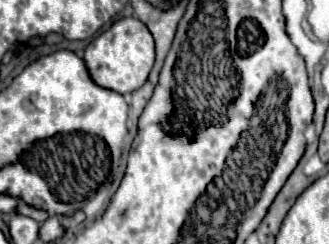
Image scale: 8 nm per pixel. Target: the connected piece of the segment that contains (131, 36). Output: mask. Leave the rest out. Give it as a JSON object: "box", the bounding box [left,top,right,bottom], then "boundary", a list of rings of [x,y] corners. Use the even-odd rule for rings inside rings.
{"box":[84,17,154,95],"boundary":[[[136,17],[118,19],[108,31],[98,35],[86,47],[84,61],[86,61],[86,67],[88,67],[90,75],[92,75],[92,79],[100,87],[118,91],[122,95],[132,93],[132,91],[140,89],[146,83],[148,73],[150,73],[150,69],[154,65],[154,39],[152,39],[152,33]]]}

